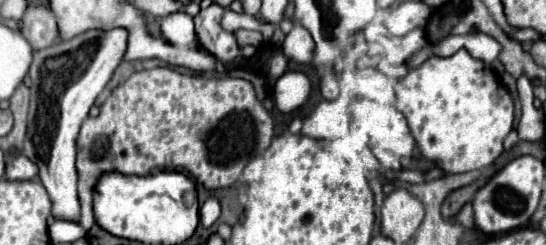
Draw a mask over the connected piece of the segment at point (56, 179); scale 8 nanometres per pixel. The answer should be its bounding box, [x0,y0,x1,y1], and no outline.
[22,29,128,219]

